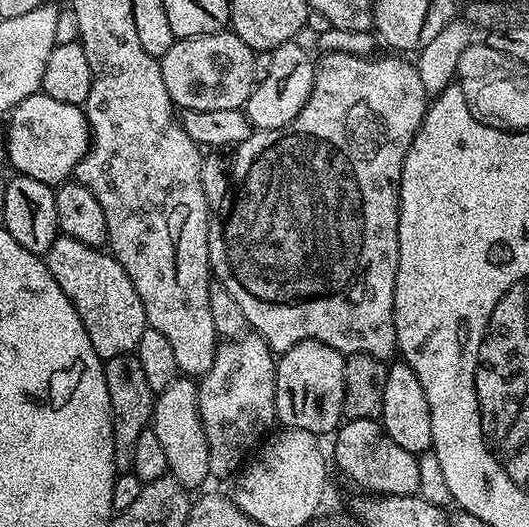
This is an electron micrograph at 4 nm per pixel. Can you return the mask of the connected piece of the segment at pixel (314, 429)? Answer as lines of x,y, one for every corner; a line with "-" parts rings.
304,340
292,348
288,348
277,359
274,367
276,380
276,396
274,397
274,413
283,427
303,429
317,436
333,435
337,431
344,415
344,364
347,355
341,354
336,348
328,348
328,344
320,344
316,340

